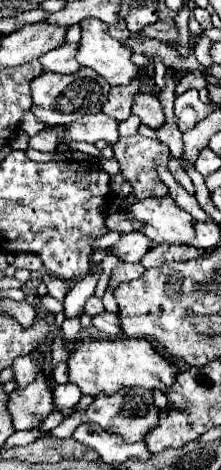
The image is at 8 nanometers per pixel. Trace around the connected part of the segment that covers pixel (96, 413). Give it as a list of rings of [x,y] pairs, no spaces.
[[[119,389],[119,393],[113,395],[99,393],[87,409],[79,409],[71,413],[69,417],[65,417],[65,421],[59,427],[51,429],[51,435],[57,439],[67,439],[71,437],[73,429],[79,427],[81,423],[95,423],[105,431],[123,437],[123,441],[135,443],[135,441],[143,441],[145,433],[157,425],[157,417],[159,417],[159,407],[153,401],[153,393],[147,393],[147,389]]]

